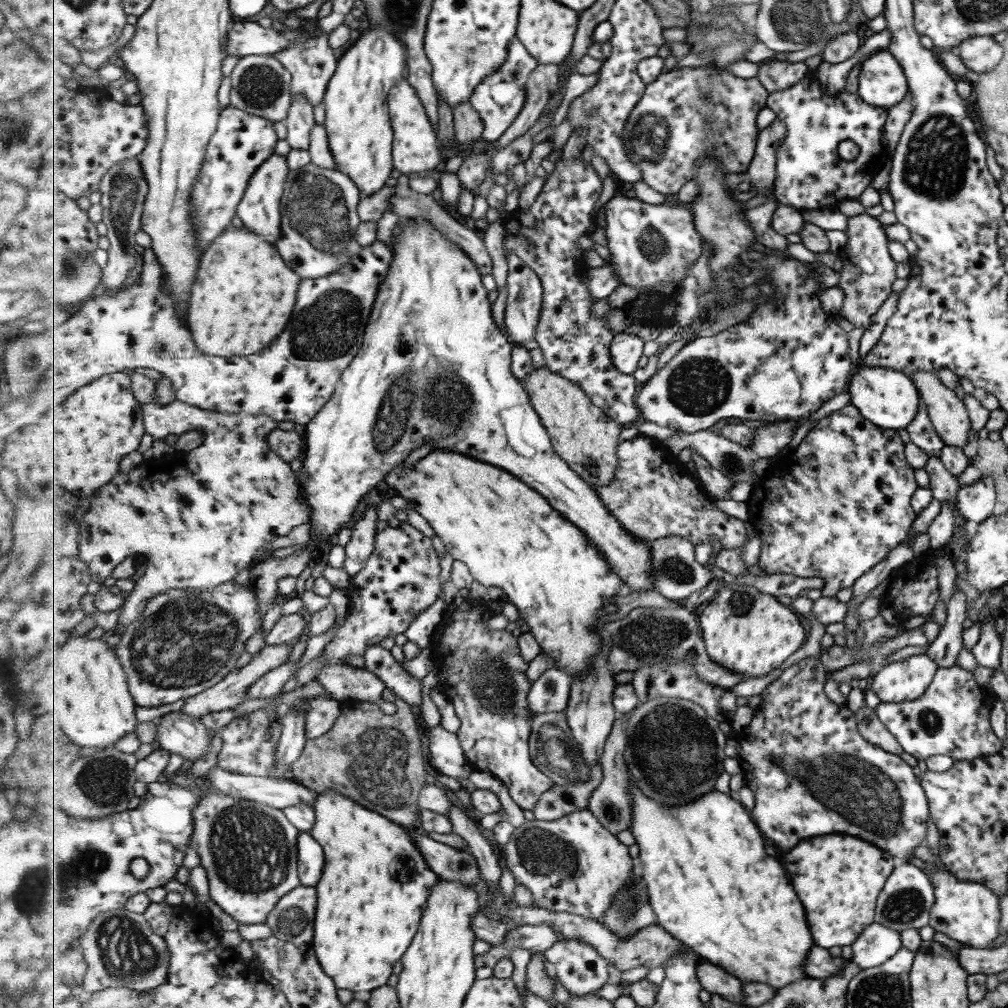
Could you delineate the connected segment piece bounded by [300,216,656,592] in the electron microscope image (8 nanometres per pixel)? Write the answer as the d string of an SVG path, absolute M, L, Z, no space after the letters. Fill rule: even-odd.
M422 216L410 220L403 219L402 224L402 232L393 239L395 259L391 273L388 274L387 281L383 284L379 300L373 310L371 324L368 326L366 339L364 340L364 347L356 356L355 362L343 374L343 381L340 382L335 397L316 415L314 421L306 425L305 441L307 449L300 481L302 482L301 486L304 494L307 495L307 499L312 505L314 517L311 518L310 522L311 533L317 537L316 542L326 542L334 534L345 528L346 522L350 522L354 518L354 514L356 514L354 508L360 506L360 502L366 498L366 494L370 494L382 480L386 481L387 476L394 470L399 469L414 450L422 448L424 444L432 444L434 448L448 448L448 450L452 450L456 454L466 454L470 458L488 462L488 464L519 475L524 482L535 487L536 490L540 491L540 494L548 498L552 506L556 507L556 510L563 511L572 522L575 522L582 530L586 531L591 541L599 546L602 554L606 554L607 561L611 562L611 566L614 566L615 571L623 578L629 592L642 592L646 588L656 589L655 576L653 575L653 569L655 568L653 565L654 555L651 545L643 538L633 535L608 508L597 488L576 473L571 464L563 456L560 456L555 449L551 433L543 423L539 411L535 409L531 395L527 392L525 384L515 374L512 365L512 352L514 352L516 344L500 329L499 323L496 323L495 306L490 302L490 291L484 286L484 274L479 269L475 259L466 250L463 250L458 242L452 242L451 238L448 238L442 229L435 226L430 218L423 218Z

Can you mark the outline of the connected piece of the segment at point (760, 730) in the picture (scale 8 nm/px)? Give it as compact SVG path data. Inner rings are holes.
M817 656L802 659L799 663L788 667L774 682L772 682L761 694L763 703L754 710L754 720L740 733L740 754L738 755L739 763L743 770L745 778L744 784L750 788L757 800L756 806L752 813L755 821L759 824L760 829L766 836L768 834L768 842L776 842L780 848L784 848L786 852L790 852L792 848L796 848L802 840L810 838L810 836L822 836L822 834L852 834L858 838L864 838L866 842L872 842L876 846L880 846L882 850L888 850L893 858L898 862L914 859L912 849L921 845L926 839L927 825L926 822L930 816L929 804L925 795L921 781L912 773L912 767L908 765L897 754L892 754L887 750L877 747L875 743L868 742L860 733L858 722L854 720L852 710L845 705L836 706L832 704L826 694L824 694L824 665L819 661Z

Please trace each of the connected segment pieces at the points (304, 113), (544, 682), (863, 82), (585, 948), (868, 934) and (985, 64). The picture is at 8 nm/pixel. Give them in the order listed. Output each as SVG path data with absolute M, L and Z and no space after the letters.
M293 95L293 105L287 120L289 144L294 149L309 149L312 130L317 126L314 105L306 95Z
M560 667L552 668L532 687L531 709L537 714L562 712L569 707L575 678Z
M888 50L877 51L862 63L857 94L864 102L889 109L898 104L907 92L909 88L904 71Z
M566 940L546 952L562 982L577 997L598 996L613 978L610 962L594 946Z
M875 920L863 932L864 938L860 938L856 946L852 946L851 957L861 968L880 966L902 948L900 934Z
M975 36L966 39L956 48L957 55L962 59L968 70L984 74L994 70L1003 57L1003 48L993 37Z

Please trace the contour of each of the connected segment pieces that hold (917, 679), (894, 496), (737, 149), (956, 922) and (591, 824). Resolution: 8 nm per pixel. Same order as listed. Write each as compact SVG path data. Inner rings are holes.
M926 653L892 662L872 676L870 690L881 702L902 702L920 698L939 666Z
M852 404L846 405L827 417L817 420L801 444L789 451L786 459L790 462L790 466L788 466L790 470L788 470L787 475L781 474L781 477L775 477L777 472L773 472L769 476L764 476L756 484L753 484L753 493L746 502L749 506L748 522L757 530L757 535L763 540L763 553L758 566L766 570L766 575L784 573L795 574L803 578L822 578L825 585L821 589L821 596L834 598L837 596L838 590L849 586L852 587L860 577L866 576L874 568L875 564L884 560L892 549L895 549L907 538L910 526L918 515L911 505L912 494L919 487L916 484L916 479L914 479L915 470L907 462L905 443L900 439L898 430L876 426L876 423L870 422L863 417L859 407Z
M710 66L704 67L682 67L675 71L664 73L656 82L651 82L647 86L647 93L644 95L643 101L638 105L637 109L632 113L630 121L624 131L624 140L627 143L627 149L631 159L640 165L644 171L644 181L646 181L652 188L663 192L671 197L676 196L690 180L697 178L699 166L703 164L703 156L709 150L716 150L719 153L719 158L723 158L723 166L727 166L730 172L749 172L753 160L757 153L757 146L760 140L761 130L758 128L758 116L760 112L769 105L769 98L771 92L764 86L764 83L759 77L753 79L740 78L730 72L721 73Z
M926 863L930 872L934 893L934 902L929 912L929 925L935 932L945 934L967 947L975 949L992 949L994 940L1002 934L1000 926L1000 905L998 896L986 885L961 881L949 872L943 872L934 864Z
M589 809L568 814L562 820L546 821L535 819L527 821L503 850L506 867L512 871L517 884L524 885L533 893L536 905L555 910L571 912L605 922L607 912L614 909L618 896L636 886L636 869L639 861L630 856L630 848L620 841L607 827L604 827L598 815Z

